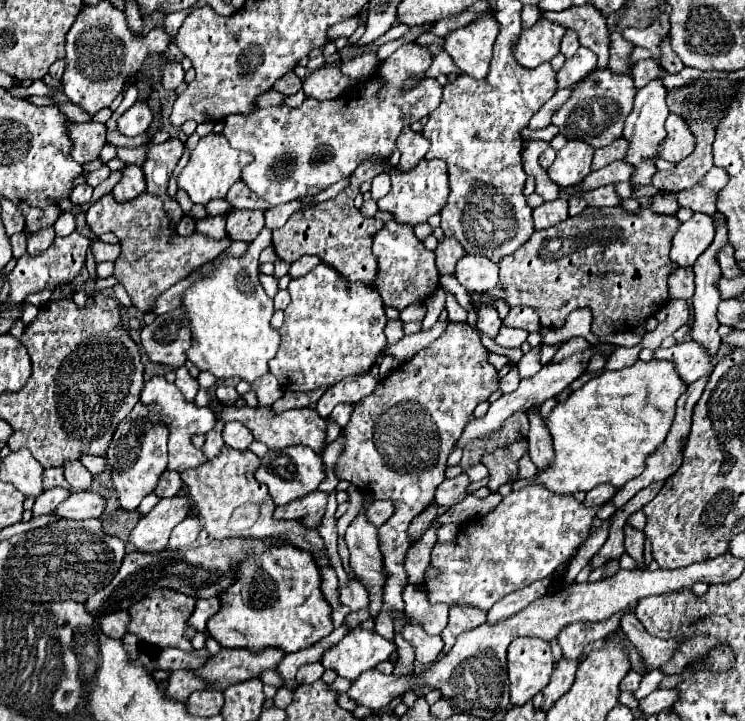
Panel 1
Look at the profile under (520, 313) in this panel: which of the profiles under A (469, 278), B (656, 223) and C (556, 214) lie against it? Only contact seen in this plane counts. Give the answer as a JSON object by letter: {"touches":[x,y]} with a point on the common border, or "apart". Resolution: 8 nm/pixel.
{"A":"apart","B":{"touches":[533,309]},"C":"apart"}

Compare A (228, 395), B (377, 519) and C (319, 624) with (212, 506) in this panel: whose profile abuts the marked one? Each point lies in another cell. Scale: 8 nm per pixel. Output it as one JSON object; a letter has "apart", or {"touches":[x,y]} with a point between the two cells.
{"A":"apart","B":"apart","C":{"touches":[301,548]}}

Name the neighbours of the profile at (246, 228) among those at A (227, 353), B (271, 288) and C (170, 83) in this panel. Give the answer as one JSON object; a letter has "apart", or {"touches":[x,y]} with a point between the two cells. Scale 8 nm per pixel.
{"A":{"touches":[258,233]},"B":"apart","C":"apart"}

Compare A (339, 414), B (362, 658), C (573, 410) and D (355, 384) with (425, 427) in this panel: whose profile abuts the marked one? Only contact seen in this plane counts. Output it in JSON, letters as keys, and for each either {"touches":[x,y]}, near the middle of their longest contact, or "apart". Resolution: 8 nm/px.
{"A":{"touches":[350,417]},"B":{"touches":[382,635]},"C":"apart","D":{"touches":[368,395]}}

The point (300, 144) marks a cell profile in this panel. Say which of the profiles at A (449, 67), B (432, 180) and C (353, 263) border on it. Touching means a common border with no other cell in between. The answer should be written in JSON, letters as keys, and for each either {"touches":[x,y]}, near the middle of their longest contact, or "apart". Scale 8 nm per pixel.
{"A":{"touches":[427,70]},"B":{"touches":[390,186]},"C":{"touches":[364,164]}}

